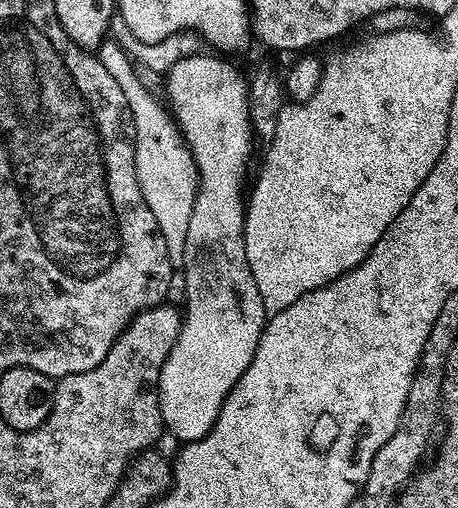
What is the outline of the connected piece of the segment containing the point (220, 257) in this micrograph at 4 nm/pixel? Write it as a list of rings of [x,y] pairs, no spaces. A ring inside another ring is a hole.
[[[202,56],[180,59],[164,77],[164,90],[170,96],[169,110],[178,122],[178,128],[181,129],[182,137],[198,168],[196,207],[192,207],[192,219],[188,222],[188,236],[184,239],[182,260],[184,268],[181,270],[186,280],[186,309],[182,313],[180,335],[176,343],[172,343],[172,351],[158,380],[158,406],[162,423],[165,432],[171,433],[178,443],[199,441],[204,439],[204,435],[208,435],[208,431],[212,431],[220,415],[220,407],[224,399],[228,399],[228,391],[232,391],[240,375],[248,371],[268,320],[264,299],[260,299],[256,279],[252,279],[252,271],[246,262],[244,247],[247,202],[244,194],[248,189],[246,172],[250,169],[250,152],[256,146],[248,115],[248,81],[245,76],[238,74],[236,66],[229,65],[224,58]]]

